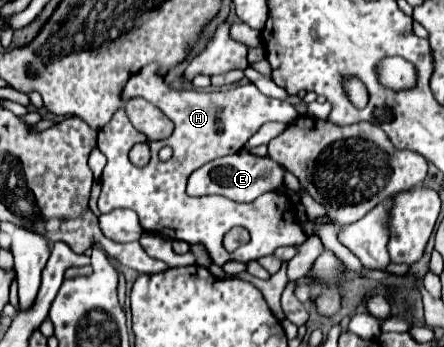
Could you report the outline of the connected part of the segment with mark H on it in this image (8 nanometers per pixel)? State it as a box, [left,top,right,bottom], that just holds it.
[97,66,307,266]

